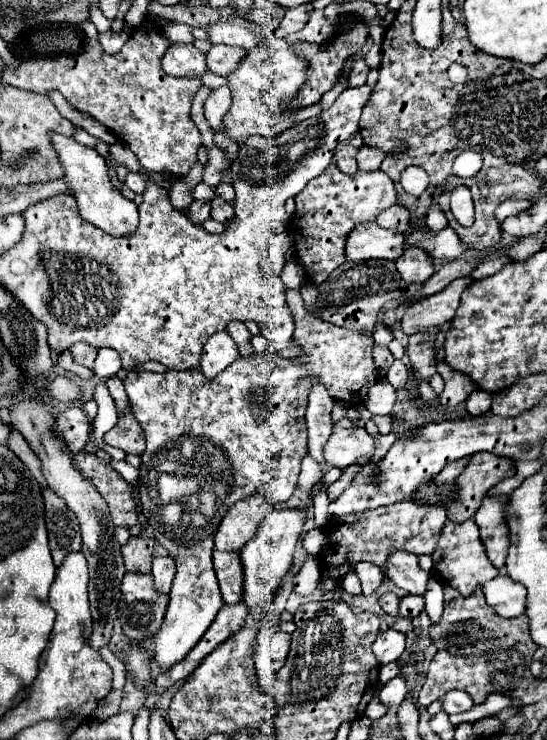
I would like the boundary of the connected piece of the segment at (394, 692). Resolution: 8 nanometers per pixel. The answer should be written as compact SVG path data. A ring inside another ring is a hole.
M401 673L393 679L389 679L383 689L381 689L381 703L387 705L387 707L397 707L401 705L401 701L405 699L405 693L407 693L407 683L405 683L405 677L401 677Z

